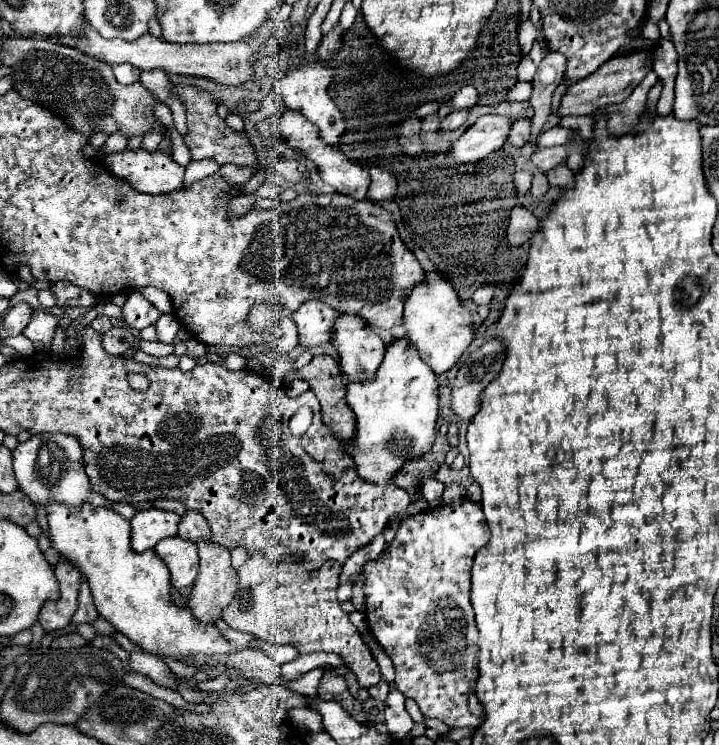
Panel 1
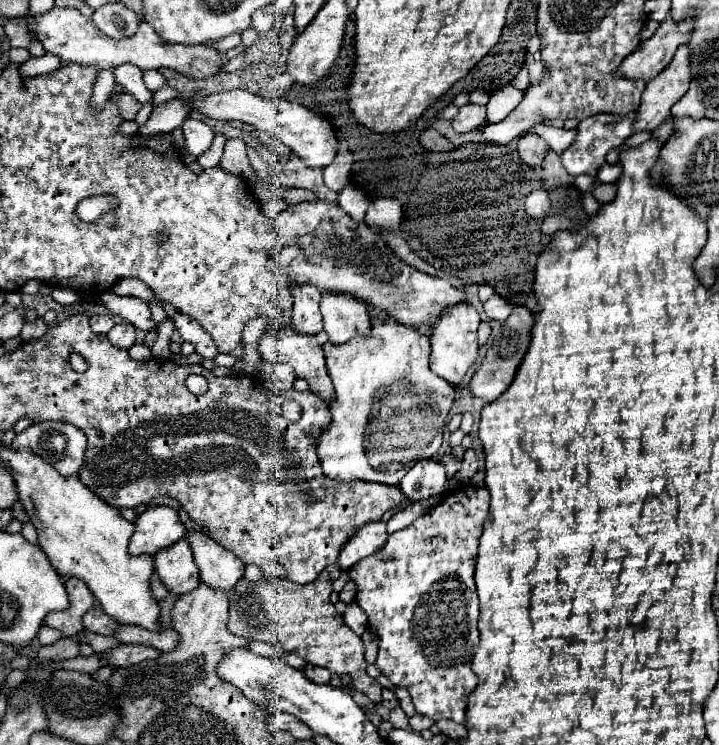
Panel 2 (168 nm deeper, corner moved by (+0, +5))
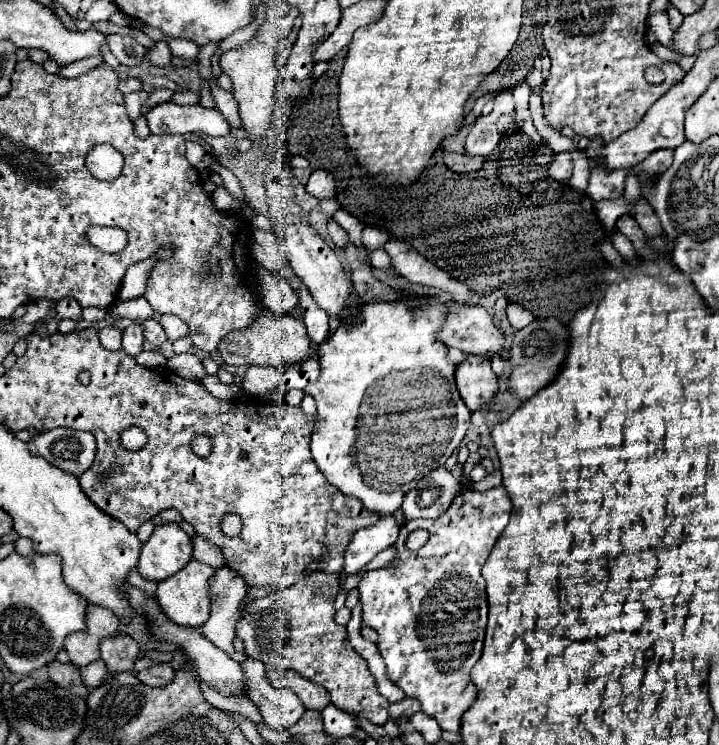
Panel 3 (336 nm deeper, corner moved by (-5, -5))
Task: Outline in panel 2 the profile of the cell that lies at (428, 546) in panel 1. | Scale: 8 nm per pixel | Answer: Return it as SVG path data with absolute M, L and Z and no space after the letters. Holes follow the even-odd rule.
M461 485L447 491L439 505L415 519L409 527L389 535L387 545L355 563L349 575L357 585L355 603L367 613L369 629L379 639L375 667L393 685L405 687L411 693L417 713L435 721L453 719L457 723L465 723L465 701L477 687L477 675L471 671L471 657L479 643L479 601L473 571L479 537L489 515L489 501L491 495L487 493L485 485Z

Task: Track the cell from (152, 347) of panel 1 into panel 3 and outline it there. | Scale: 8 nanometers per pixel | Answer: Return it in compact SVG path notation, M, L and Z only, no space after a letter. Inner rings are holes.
M180 353L180 355L174 355L172 359L168 359L168 367L172 371L176 371L180 377L184 379L194 379L194 381L200 381L206 371L204 371L204 365L200 363L198 357L190 355L190 353Z

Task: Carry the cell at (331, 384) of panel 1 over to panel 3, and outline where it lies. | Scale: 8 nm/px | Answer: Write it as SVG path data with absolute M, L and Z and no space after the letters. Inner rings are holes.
M264 309L260 319L256 319L256 323L252 327L248 327L248 331L232 331L232 333L228 333L220 341L218 353L224 359L224 363L228 363L228 365L284 367L284 365L306 363L310 359L320 361L318 345L314 345L310 341L310 337L306 335L306 327L304 327L302 319L300 317L290 317L290 315L274 317L268 309Z

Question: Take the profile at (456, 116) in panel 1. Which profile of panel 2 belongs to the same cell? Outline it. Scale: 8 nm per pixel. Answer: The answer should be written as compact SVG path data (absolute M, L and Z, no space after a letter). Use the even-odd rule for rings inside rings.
M465 105L459 109L457 117L453 119L453 129L457 133L469 133L469 131L475 131L479 127L483 127L487 121L485 121L485 107L483 105Z

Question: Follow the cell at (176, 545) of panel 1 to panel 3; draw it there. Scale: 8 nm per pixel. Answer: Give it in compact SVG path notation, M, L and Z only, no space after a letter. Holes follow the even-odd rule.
M190 559L178 573L158 583L156 601L162 609L162 613L172 619L178 625L184 627L200 627L208 621L210 613L210 597L208 597L208 579L212 577L212 567L198 563L196 559Z

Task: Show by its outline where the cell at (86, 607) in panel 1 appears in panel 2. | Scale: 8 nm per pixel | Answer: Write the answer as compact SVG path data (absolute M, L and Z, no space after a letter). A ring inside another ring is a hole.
M95 605L85 617L83 617L85 629L91 633L99 633L99 635L115 635L121 627L119 621L107 617L107 613L103 613L103 609L99 605Z

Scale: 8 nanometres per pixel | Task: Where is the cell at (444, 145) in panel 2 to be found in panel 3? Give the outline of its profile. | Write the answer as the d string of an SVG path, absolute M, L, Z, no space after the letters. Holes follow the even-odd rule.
M444 153L444 163L448 169L456 173L470 173L482 167L486 157L470 157L470 155L460 155L460 153Z

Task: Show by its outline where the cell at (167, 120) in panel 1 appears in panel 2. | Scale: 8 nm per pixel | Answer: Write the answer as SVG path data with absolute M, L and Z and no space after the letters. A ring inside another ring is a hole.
M119 65L119 67L115 67L115 81L119 85L123 85L127 89L127 93L131 93L141 103L147 103L153 97L153 93L145 87L145 83L141 79L141 69L135 67L135 65Z

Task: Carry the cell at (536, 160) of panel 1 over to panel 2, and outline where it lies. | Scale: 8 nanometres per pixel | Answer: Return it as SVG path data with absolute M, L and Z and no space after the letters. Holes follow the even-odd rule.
M635 111L631 115L627 115L627 117L593 115L593 117L583 119L579 123L579 127L577 127L577 137L575 137L573 145L561 155L563 167L573 177L577 177L577 175L591 175L591 177L595 177L599 173L599 169L605 165L605 157L607 157L609 149L619 147L627 137L631 137L633 121L635 121Z

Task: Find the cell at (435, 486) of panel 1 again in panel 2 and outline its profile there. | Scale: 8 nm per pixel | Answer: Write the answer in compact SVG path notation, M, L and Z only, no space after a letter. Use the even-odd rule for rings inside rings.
M433 459L417 461L399 483L403 495L411 503L441 495L445 491L445 485L447 485L445 467Z

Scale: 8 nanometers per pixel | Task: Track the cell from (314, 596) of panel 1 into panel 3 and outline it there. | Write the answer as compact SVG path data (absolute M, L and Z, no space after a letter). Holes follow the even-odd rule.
M312 573L308 579L302 579L288 589L250 601L244 615L238 617L236 637L244 641L248 657L276 669L292 669L326 687L338 709L362 715L376 725L384 725L388 721L390 703L378 693L366 659L352 649L346 637L346 627L334 621L334 599L340 588L338 574Z

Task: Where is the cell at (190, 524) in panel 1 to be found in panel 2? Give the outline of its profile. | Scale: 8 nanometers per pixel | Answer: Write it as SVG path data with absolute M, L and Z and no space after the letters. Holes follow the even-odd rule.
M193 531L187 535L187 539L191 543L195 563L199 567L201 583L213 589L231 591L243 577L243 567L245 567L243 561L239 561L239 557L235 557L231 551L223 549L203 533Z

